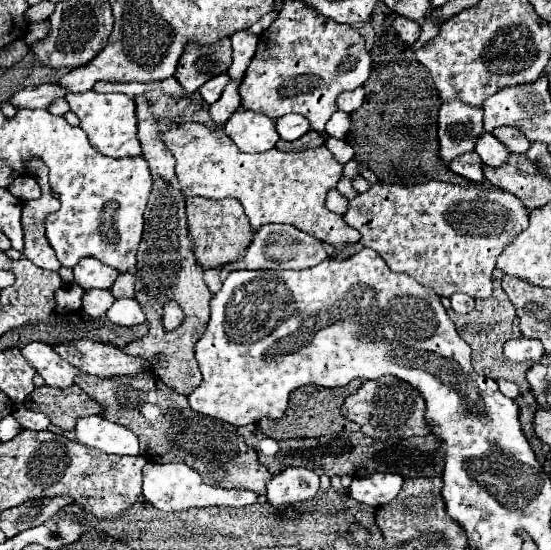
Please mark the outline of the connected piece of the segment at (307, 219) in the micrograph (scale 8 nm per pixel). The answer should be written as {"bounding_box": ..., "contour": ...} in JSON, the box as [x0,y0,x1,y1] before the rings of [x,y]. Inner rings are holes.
{"bounding_box":[162,122,360,250],"contour":[[[194,122],[170,126],[170,130],[162,134],[162,140],[176,158],[176,176],[182,192],[186,196],[214,200],[236,198],[250,220],[252,232],[258,232],[264,224],[290,224],[336,250],[360,242],[358,230],[342,222],[342,216],[326,210],[326,192],[340,182],[344,170],[326,146],[290,154],[284,154],[278,148],[262,154],[244,154],[226,138],[224,130],[210,130],[204,124]]]}

